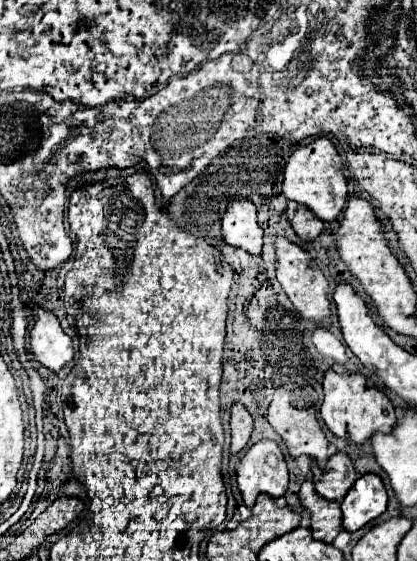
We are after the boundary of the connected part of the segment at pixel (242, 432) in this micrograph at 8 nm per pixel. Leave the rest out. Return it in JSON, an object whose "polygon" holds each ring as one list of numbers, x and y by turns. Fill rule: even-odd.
{"polygon":[[235,403,231,407,231,453,239,453,241,449,245,449,251,433,253,417,249,415,243,403]]}

